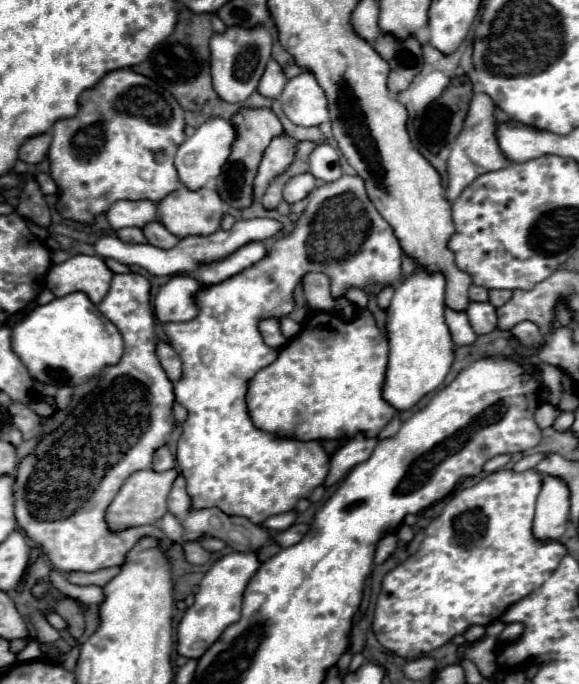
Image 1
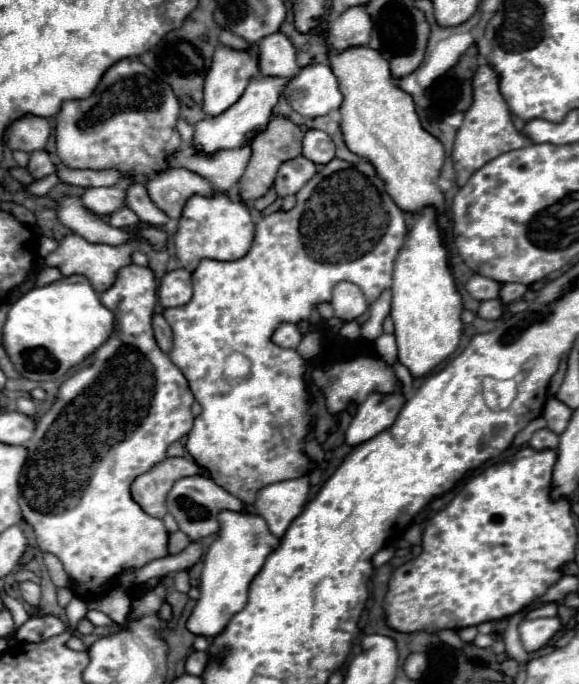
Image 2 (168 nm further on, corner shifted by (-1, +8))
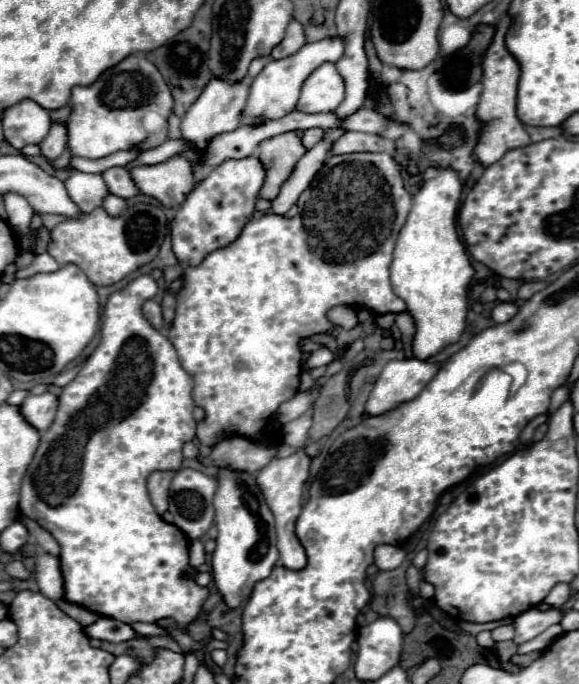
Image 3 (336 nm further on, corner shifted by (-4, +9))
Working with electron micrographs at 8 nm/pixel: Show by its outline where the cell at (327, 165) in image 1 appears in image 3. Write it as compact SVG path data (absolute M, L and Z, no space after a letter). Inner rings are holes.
M306 129L302 135L302 143L306 149L312 149L318 141L322 141L322 137L326 135L324 129Z

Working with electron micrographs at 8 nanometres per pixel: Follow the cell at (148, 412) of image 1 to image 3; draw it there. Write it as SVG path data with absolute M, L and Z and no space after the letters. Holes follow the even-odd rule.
M138 275L136 279L132 279L124 289L112 293L108 297L108 303L102 311L102 329L100 329L100 345L94 349L94 353L86 359L84 367L78 371L78 375L74 377L74 381L70 381L58 397L58 413L54 423L50 425L50 429L46 429L44 433L40 433L40 445L34 453L34 459L26 471L26 479L22 481L22 491L20 491L20 511L38 521L60 545L60 569L62 569L62 577L64 577L64 591L66 591L66 599L70 603L76 603L80 607L86 607L98 615L106 615L124 623L132 623L132 621L144 621L144 623L154 623L160 617L172 617L182 629L186 629L186 625L200 613L202 603L208 597L208 589L206 587L198 587L194 583L194 577L190 579L182 579L182 573L188 569L188 545L190 539L174 525L166 523L152 507L150 497L146 497L146 479L150 473L154 471L176 471L182 467L182 445L186 441L194 439L196 433L196 421L192 417L194 411L194 399L192 399L192 387L194 387L194 379L182 369L178 355L172 347L172 343L168 341L168 337L154 329L148 319L142 315L142 305L148 299L154 299L158 287L156 281L150 275Z

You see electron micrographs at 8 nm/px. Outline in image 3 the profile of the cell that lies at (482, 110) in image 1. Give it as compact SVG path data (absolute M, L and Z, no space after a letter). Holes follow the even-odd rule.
M506 15L498 25L496 35L482 61L482 95L476 107L476 119L482 123L482 129L478 135L478 143L472 147L472 155L480 161L482 167L496 163L508 149L530 145L530 137L524 125L520 123L520 119L516 117L516 85L518 85L520 67L504 47L504 35L508 25L510 25L510 17Z

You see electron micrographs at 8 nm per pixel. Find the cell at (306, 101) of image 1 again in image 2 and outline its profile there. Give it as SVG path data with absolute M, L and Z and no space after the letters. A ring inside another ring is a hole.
M309 64L285 90L285 100L301 116L315 118L337 110L343 102L339 82L325 64Z

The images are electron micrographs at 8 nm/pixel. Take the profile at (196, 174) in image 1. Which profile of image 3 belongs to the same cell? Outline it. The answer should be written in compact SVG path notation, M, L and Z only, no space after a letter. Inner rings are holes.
M328 37L328 39L322 39L322 41L316 41L316 43L306 43L298 53L286 57L286 59L280 59L280 61L270 61L262 71L260 75L252 81L250 85L250 93L252 93L252 99L248 99L246 103L246 109L242 111L242 115L246 119L250 117L266 117L268 119L280 119L284 117L286 113L290 113L294 107L296 107L296 101L298 101L298 91L304 83L304 79L316 69L320 67L322 63L330 61L330 63L336 63L344 53L344 41L342 37Z

